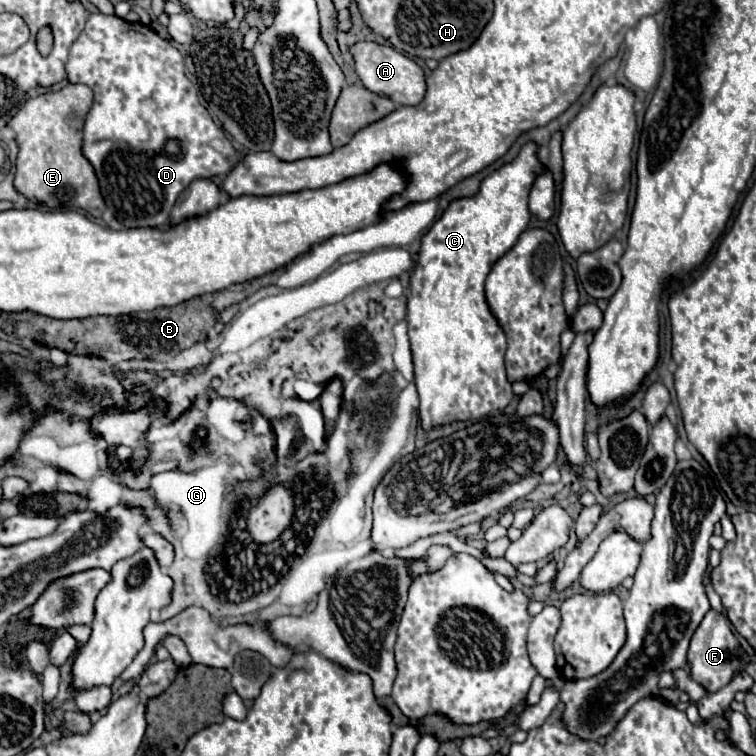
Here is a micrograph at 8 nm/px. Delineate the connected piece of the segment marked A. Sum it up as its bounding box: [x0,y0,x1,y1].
[351,41,427,105]

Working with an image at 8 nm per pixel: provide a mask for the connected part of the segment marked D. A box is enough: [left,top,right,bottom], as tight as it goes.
[67,13,239,227]

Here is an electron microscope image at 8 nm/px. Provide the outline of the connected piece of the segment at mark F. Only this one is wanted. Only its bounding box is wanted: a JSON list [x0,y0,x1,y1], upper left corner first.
[687,609,741,693]

